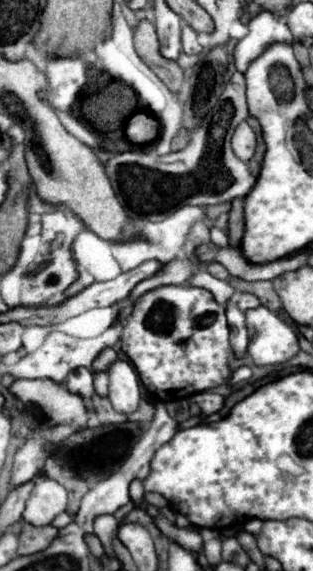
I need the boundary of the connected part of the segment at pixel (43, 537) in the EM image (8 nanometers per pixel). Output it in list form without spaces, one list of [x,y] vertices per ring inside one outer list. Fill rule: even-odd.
[[[23,523],[21,533],[19,533],[17,555],[33,555],[33,553],[43,551],[55,535],[57,535],[57,529],[53,525],[31,527],[29,523]]]

